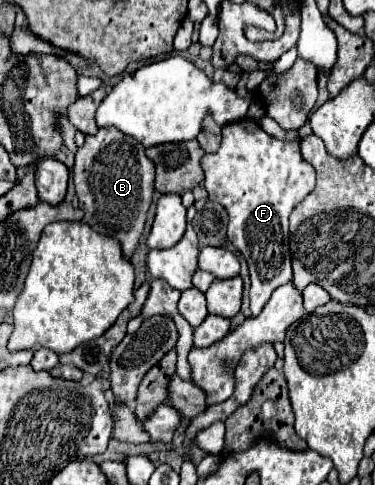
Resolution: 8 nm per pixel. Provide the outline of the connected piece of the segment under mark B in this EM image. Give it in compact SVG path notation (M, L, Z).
M113 126L99 128L95 136L85 138L85 144L75 154L73 184L79 206L85 212L83 222L95 232L115 238L123 248L123 256L131 260L139 246L155 192L155 164L147 158L145 148Z

